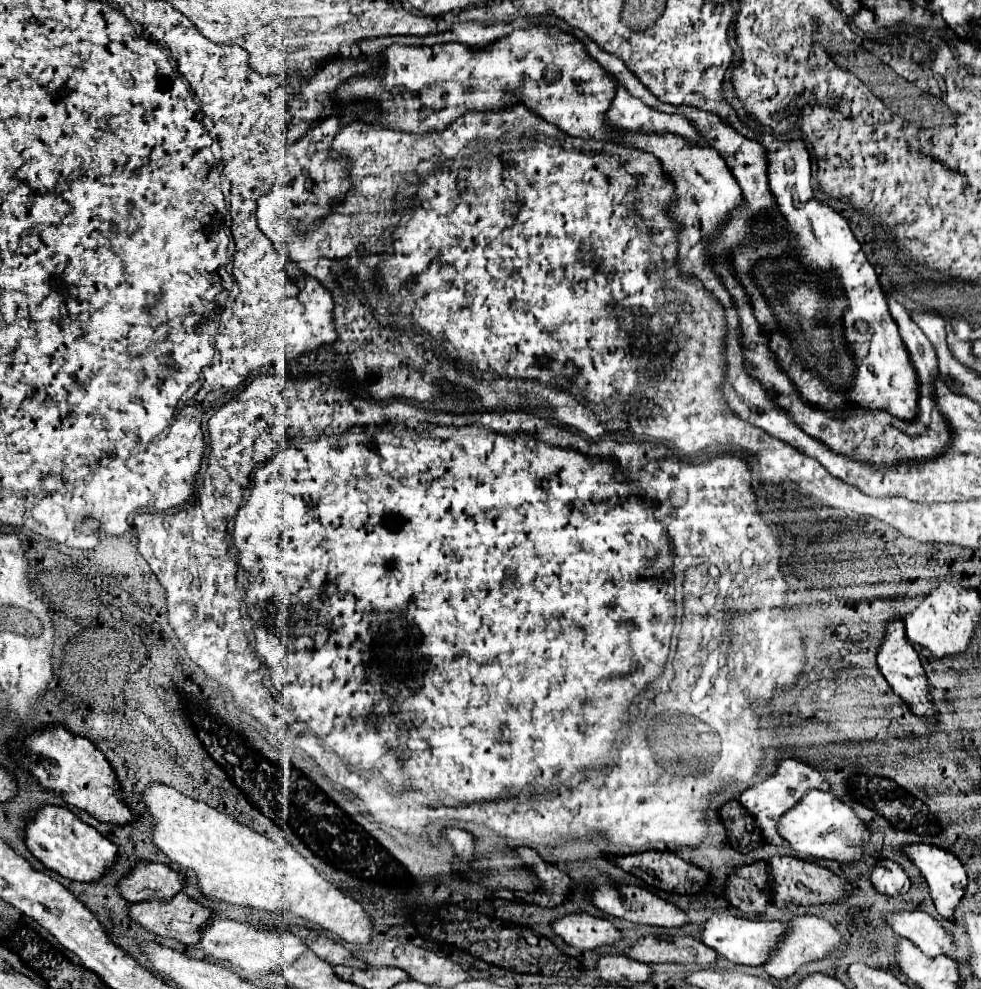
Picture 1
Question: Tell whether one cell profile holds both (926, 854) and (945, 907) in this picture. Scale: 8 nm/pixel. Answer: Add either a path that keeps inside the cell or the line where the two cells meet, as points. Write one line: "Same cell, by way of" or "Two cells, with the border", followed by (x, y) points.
Same cell, by way of (940, 880)

